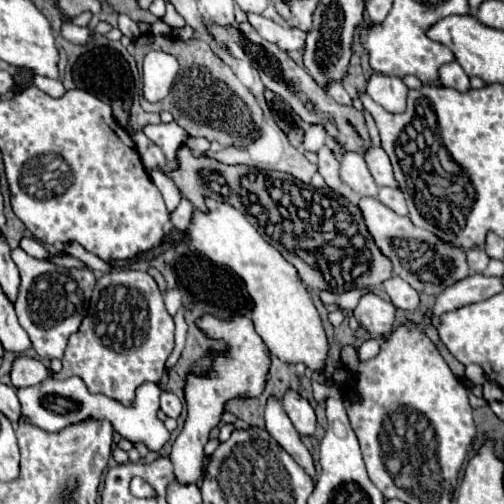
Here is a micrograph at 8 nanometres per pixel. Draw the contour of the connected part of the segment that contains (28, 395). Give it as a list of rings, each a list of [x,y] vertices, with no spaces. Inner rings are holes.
[[[68,377],[68,379],[46,379],[40,385],[18,389],[18,399],[22,403],[22,415],[28,423],[48,431],[56,433],[62,431],[68,425],[84,423],[84,419],[96,419],[96,421],[110,421],[112,429],[122,435],[124,439],[132,443],[144,443],[150,451],[160,451],[164,443],[170,439],[170,431],[164,427],[164,423],[158,419],[160,411],[160,397],[162,389],[158,383],[142,383],[136,389],[132,405],[122,405],[116,399],[110,399],[106,395],[90,393],[86,383],[80,377]]]

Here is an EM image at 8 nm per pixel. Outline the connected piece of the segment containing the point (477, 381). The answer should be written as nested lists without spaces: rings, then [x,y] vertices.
[[[466,365],[466,379],[474,385],[484,385],[484,381],[486,381],[480,365]]]

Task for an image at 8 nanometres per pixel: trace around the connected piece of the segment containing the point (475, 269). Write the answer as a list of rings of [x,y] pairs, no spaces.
[[[472,247],[472,249],[468,251],[468,265],[470,265],[470,271],[472,271],[472,273],[482,273],[482,271],[486,269],[488,261],[490,261],[490,257],[486,255],[484,249]]]

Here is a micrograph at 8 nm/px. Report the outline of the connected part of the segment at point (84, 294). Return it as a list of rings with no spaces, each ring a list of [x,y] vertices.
[[[22,249],[12,251],[12,261],[16,263],[20,271],[20,293],[14,303],[16,315],[24,331],[30,335],[32,347],[36,353],[50,361],[54,357],[62,359],[68,337],[78,331],[88,305],[90,305],[90,295],[96,285],[96,275],[92,271],[82,271],[82,269],[66,269],[50,261],[40,261],[30,257]]]

